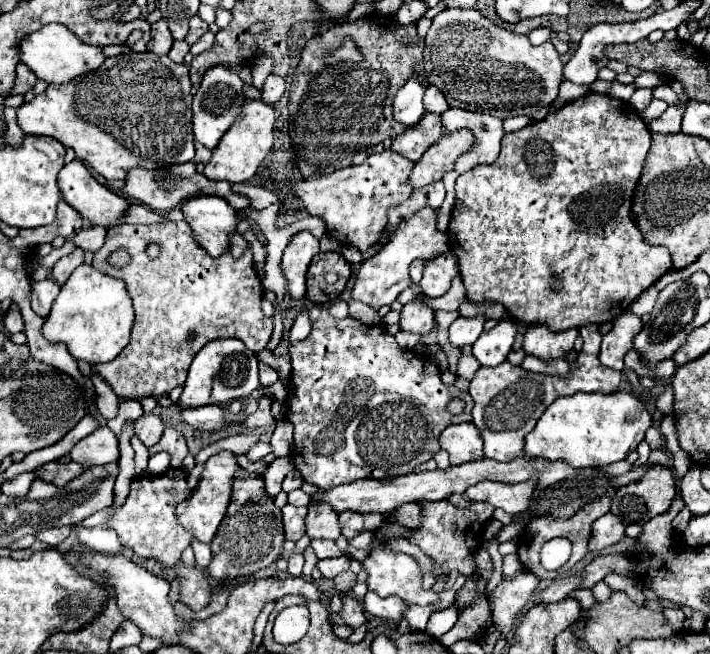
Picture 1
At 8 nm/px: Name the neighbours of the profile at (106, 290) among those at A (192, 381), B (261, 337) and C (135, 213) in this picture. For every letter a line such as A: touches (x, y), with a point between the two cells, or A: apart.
A: apart
B: touches (132, 306)
C: apart

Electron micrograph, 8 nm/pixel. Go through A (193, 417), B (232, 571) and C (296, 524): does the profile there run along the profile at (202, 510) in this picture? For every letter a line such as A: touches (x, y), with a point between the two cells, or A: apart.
A: apart
B: touches (226, 507)
C: apart

